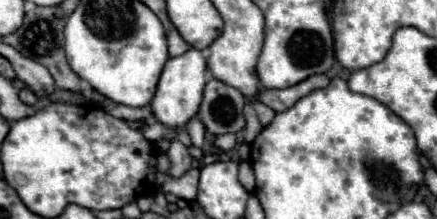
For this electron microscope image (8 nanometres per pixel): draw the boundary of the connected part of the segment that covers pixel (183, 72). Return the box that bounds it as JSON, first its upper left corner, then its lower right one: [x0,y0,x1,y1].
[150,48,206,128]

